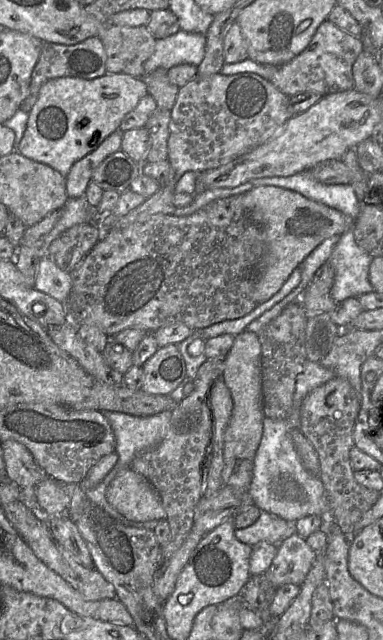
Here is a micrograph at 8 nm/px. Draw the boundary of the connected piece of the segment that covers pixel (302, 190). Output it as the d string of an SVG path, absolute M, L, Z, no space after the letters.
M308 171L289 177L269 177L250 181L253 187L272 186L297 192L305 198L335 209L355 220L359 204L351 184L325 185L315 180Z

